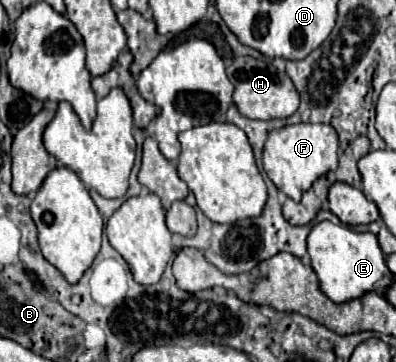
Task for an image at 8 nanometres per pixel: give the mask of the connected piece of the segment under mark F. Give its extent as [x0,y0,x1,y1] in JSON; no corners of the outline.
[264,124,338,202]

